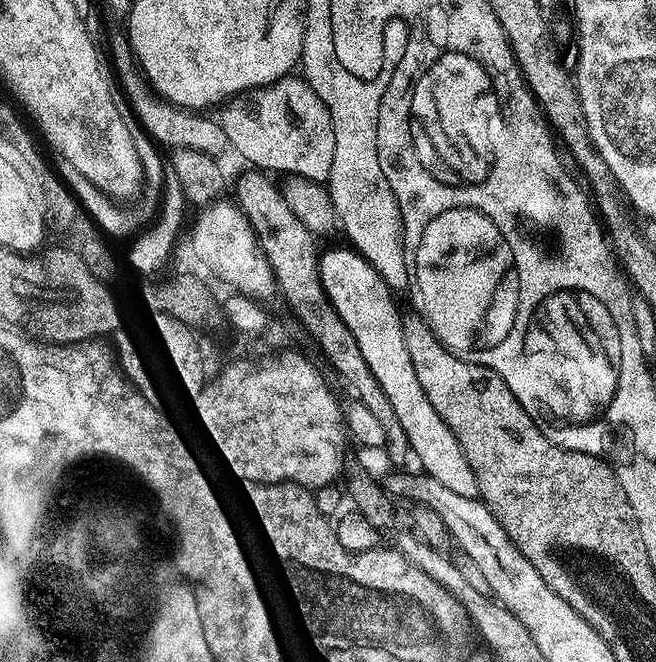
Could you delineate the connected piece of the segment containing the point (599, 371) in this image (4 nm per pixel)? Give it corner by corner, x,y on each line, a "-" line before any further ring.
558,292
546,310
546,320
542,320
542,312
534,318
532,324
532,342
524,342
516,358
512,354
510,370
497,370
497,374
504,372
510,374
512,382
506,382
518,398
522,410
530,414
530,418
537,422
571,422
578,428
578,422
586,424
582,428
596,428
604,422
606,416
612,414
616,396
622,392
618,384
618,370
622,370
624,354
622,354
622,334
610,308
596,296
586,292

